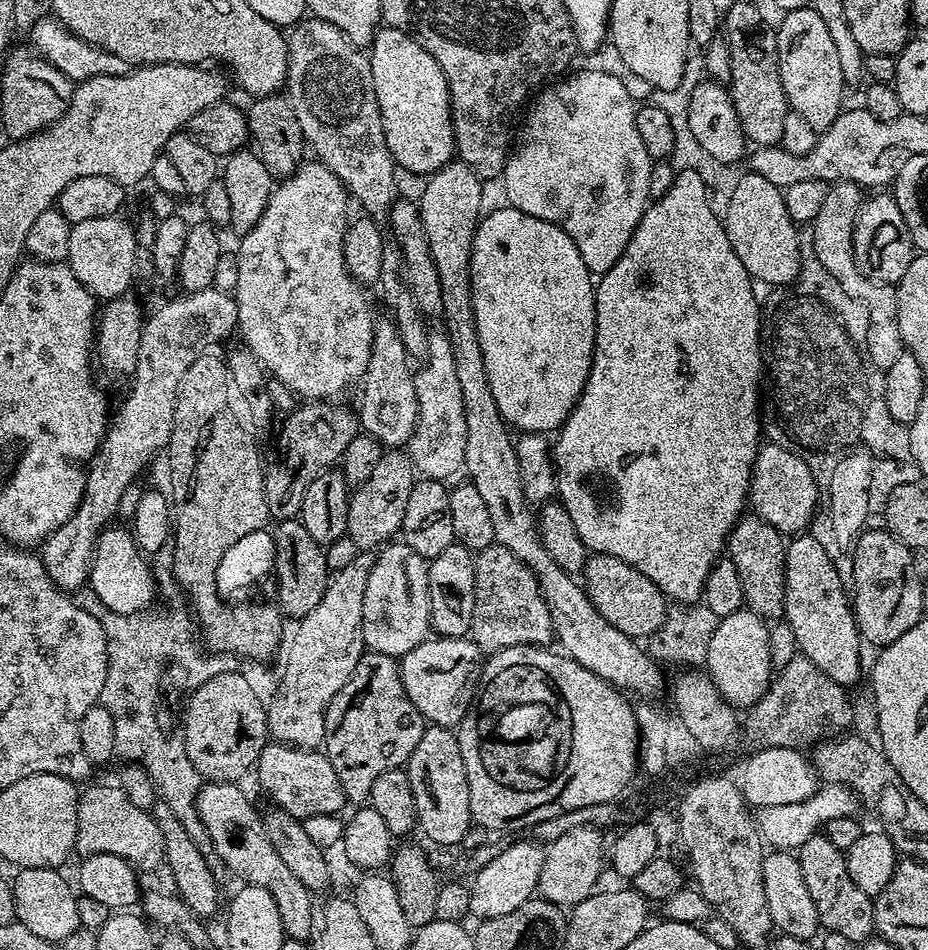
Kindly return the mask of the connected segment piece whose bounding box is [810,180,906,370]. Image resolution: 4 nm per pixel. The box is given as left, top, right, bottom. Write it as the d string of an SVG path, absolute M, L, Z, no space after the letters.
M845 180L835 181L828 189L826 202L822 206L818 218L812 220L810 227L814 234L814 254L818 254L818 262L822 262L822 266L826 266L826 270L830 270L830 278L837 280L838 286L842 286L842 290L846 290L846 294L850 294L850 298L854 298L854 302L858 302L866 310L868 315L868 325L866 326L868 361L874 367L883 370L894 366L894 362L897 361L906 349L902 342L902 330L898 330L898 298L896 297L895 287L890 284L880 284L876 280L869 280L867 276L862 274L860 267L856 265L854 228L865 199L866 192L861 185L854 182L846 182Z

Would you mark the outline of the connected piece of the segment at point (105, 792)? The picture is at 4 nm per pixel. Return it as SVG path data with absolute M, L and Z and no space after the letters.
M115 783L100 784L97 788L83 789L78 802L78 834L74 849L77 857L83 858L94 854L114 854L126 862L130 862L137 873L152 872L156 867L164 864L164 843L162 830L156 824L151 812L138 810L138 806L130 803L130 798Z

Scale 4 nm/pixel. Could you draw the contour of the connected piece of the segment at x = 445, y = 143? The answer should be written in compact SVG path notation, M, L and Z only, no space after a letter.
M381 27L372 40L367 53L370 62L370 74L374 78L374 94L378 98L378 110L382 114L386 146L392 159L401 169L417 172L421 178L427 178L442 166L452 163L456 151L456 139L452 133L452 103L448 93L448 83L434 58L426 54L423 46L402 30Z

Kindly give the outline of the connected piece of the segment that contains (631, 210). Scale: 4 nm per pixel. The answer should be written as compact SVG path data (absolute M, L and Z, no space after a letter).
M575 72L535 93L532 109L530 104L524 125L519 125L502 183L508 199L505 201L511 207L558 226L578 246L578 254L582 254L589 272L603 274L622 258L626 242L630 242L650 203L648 191L654 161L646 154L646 146L642 146L636 125L637 105L632 104L627 86L612 72Z

